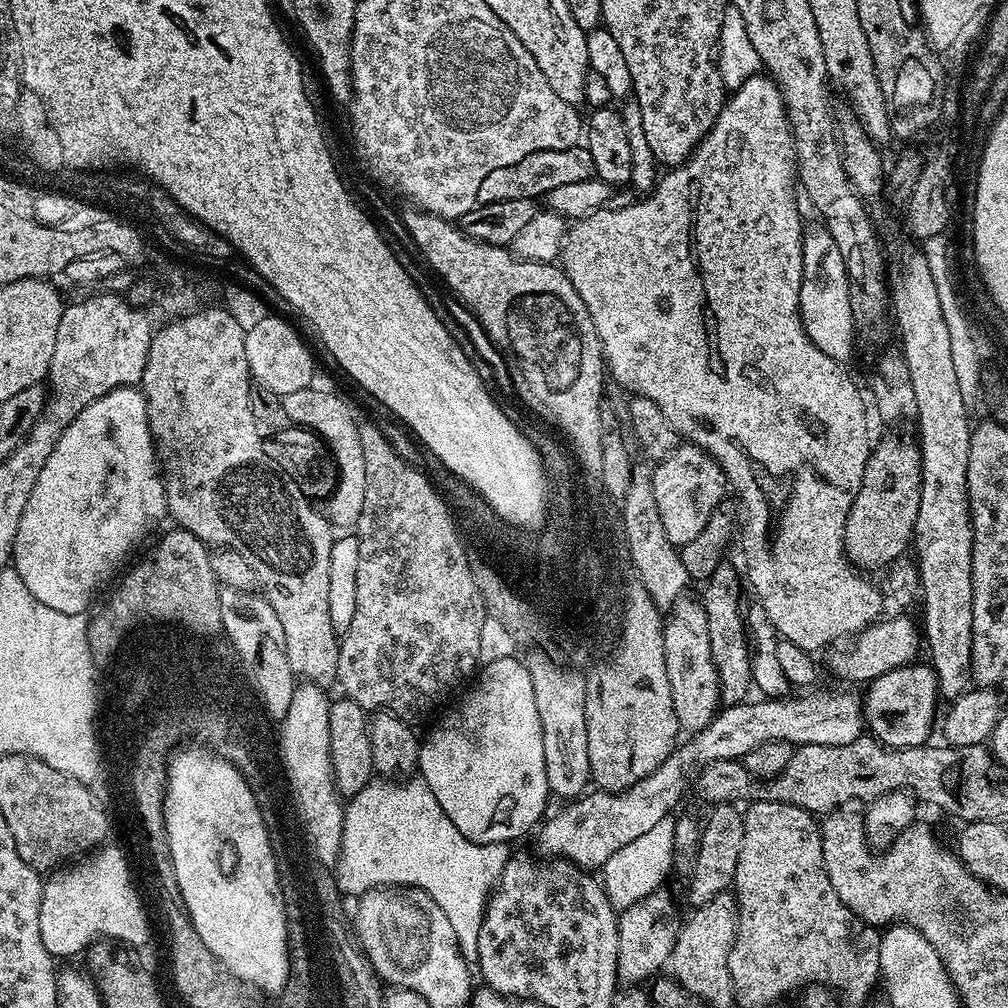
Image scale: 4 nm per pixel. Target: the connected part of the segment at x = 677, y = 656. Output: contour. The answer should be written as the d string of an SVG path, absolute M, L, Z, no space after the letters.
M681 598L667 609L666 619L663 621L665 640L666 675L670 678L670 698L674 706L674 714L678 718L681 729L685 733L693 734L702 731L710 721L716 717L721 707L720 683L714 666L714 658L710 654L710 634L706 626L706 610L699 599L688 600Z

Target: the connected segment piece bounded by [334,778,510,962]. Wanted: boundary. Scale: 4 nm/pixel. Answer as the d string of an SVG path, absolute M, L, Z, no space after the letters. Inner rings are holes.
M374 778L344 804L342 846L334 865L334 877L339 891L344 894L363 894L371 888L385 886L420 888L430 894L430 898L434 898L434 902L442 906L442 914L450 918L460 953L465 960L472 962L475 961L478 950L478 934L482 930L484 907L488 905L488 897L510 858L508 850L508 844L475 844L464 837L458 826L454 826L454 822L446 818L442 806L438 806L438 798L434 798L423 779L408 778L403 782L393 782L388 778Z

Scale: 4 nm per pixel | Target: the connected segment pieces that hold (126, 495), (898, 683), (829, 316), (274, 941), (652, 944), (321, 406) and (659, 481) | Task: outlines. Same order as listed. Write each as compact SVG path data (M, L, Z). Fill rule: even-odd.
M136 386L115 388L90 402L56 439L42 474L38 474L38 482L34 482L34 490L30 490L30 502L22 510L11 563L20 580L26 582L26 590L38 602L50 606L50 610L62 610L62 614L87 613L92 599L108 583L113 583L112 575L125 567L124 559L147 538L148 531L160 519L165 519L167 510L164 477L148 425L146 398Z
M920 663L904 664L874 678L867 685L868 693L863 693L862 707L867 731L885 748L922 748L929 743L932 723L938 720L936 700L940 696L940 687L934 669L927 663Z
M820 226L805 231L802 246L802 286L800 287L800 320L808 337L822 350L822 354L830 354L830 358L848 362L852 356L852 311L847 291L832 292L832 284L845 279L844 259L838 254L838 246L834 246L834 238Z
M196 746L196 748L184 748L180 753L177 751L171 757L168 765L168 784L167 796L164 799L164 816L165 816L165 830L169 838L169 856L173 862L174 878L177 880L177 890L179 892L179 899L184 899L184 908L188 911L187 919L191 921L193 930L197 932L198 938L202 940L208 951L212 952L217 961L229 973L233 972L235 979L241 985L246 985L248 982L255 982L260 984L260 988L280 988L280 984L284 984L284 968L288 968L288 963L284 960L284 916L280 916L280 900L276 900L276 876L272 876L272 856L268 856L268 840L264 840L264 828L260 828L260 816L256 816L256 804L252 804L252 796L248 796L248 788L244 788L244 780L240 780L240 776L236 776L236 772L232 772L232 768L228 768L228 764L220 764L220 760L208 760L208 755L204 753L203 747Z
M657 890L642 898L634 906L623 909L618 919L618 966L617 977L624 980L628 986L636 986L639 980L646 980L650 976L655 977L660 967L667 965L672 958L676 933L678 931L678 919L676 920L676 908L672 905L670 897L664 890Z
M309 386L294 390L294 394L286 394L282 398L284 409L293 425L315 432L332 452L339 479L335 491L327 501L326 515L337 529L348 530L362 514L362 498L366 498L366 458L362 458L360 424L352 417L352 412L344 405L342 397L316 387Z
M687 442L679 443L651 471L651 490L667 540L677 548L692 542L704 530L711 514L723 503L727 480L721 466L707 451Z

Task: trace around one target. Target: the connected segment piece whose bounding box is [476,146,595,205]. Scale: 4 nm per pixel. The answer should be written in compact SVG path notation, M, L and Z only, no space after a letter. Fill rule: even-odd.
M577 146L568 148L566 151L544 149L540 152L532 152L522 162L491 171L479 183L476 202L477 205L489 205L490 202L510 201L519 198L536 200L557 186L586 181L594 175L593 158L591 158L587 147Z

